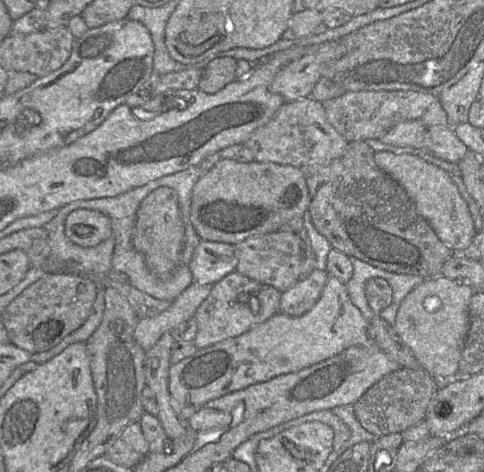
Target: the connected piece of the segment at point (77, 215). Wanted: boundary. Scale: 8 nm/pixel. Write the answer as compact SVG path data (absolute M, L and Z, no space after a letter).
M77 209L66 218L65 234L78 246L93 247L108 239L113 232L107 215L96 210Z

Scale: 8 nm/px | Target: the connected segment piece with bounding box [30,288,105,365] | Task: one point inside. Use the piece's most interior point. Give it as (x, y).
(82, 334)

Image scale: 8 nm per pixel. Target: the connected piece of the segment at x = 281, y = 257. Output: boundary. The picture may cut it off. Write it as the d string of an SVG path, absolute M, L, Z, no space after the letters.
M277 230L248 237L235 245L235 252L238 259L235 270L248 278L273 286L281 292L300 280L304 252L303 239L299 234Z

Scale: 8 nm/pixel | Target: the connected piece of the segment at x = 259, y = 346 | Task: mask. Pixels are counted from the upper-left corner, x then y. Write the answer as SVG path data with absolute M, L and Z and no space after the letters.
M329 276L319 300L304 314L288 316L278 312L239 336L197 349L192 356L176 364L171 364L169 391L177 412L182 419L187 421L211 400L245 389L256 383L266 382L282 374L298 372L356 345L374 345L373 328L361 311L352 303L346 284L338 278Z

